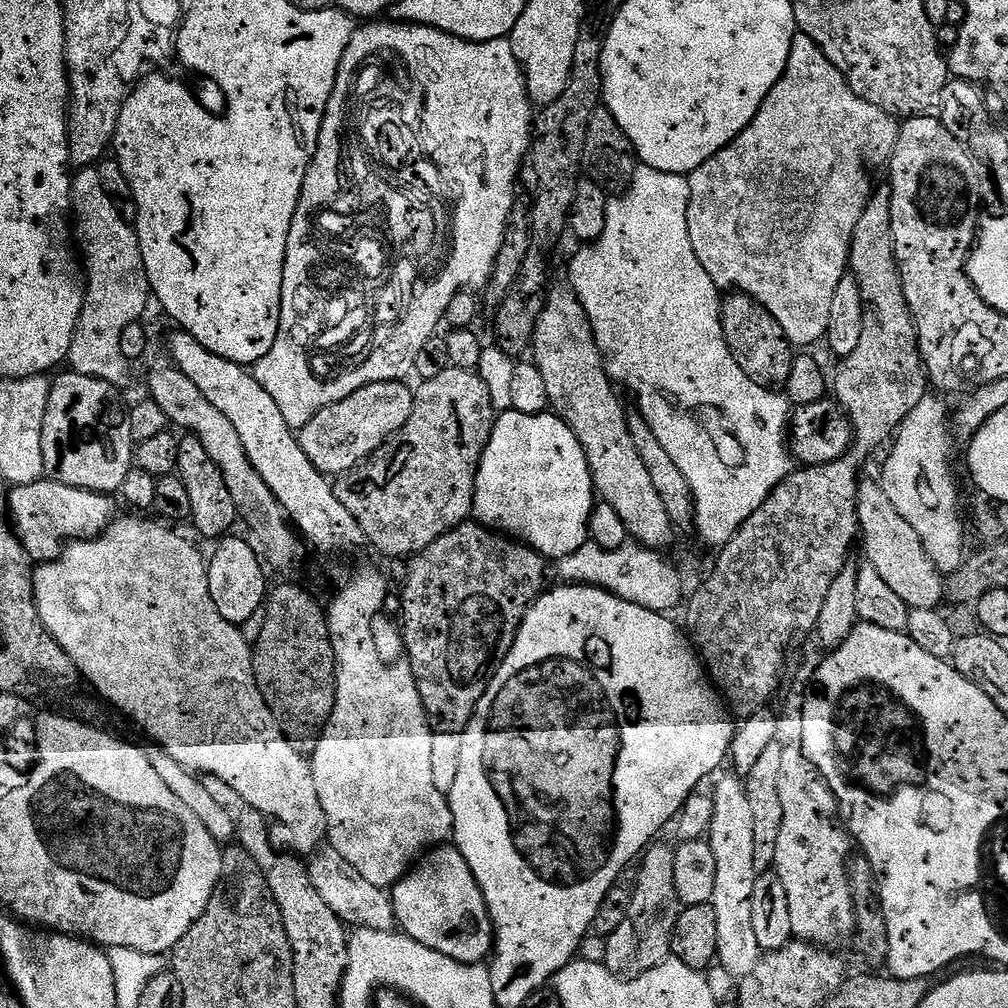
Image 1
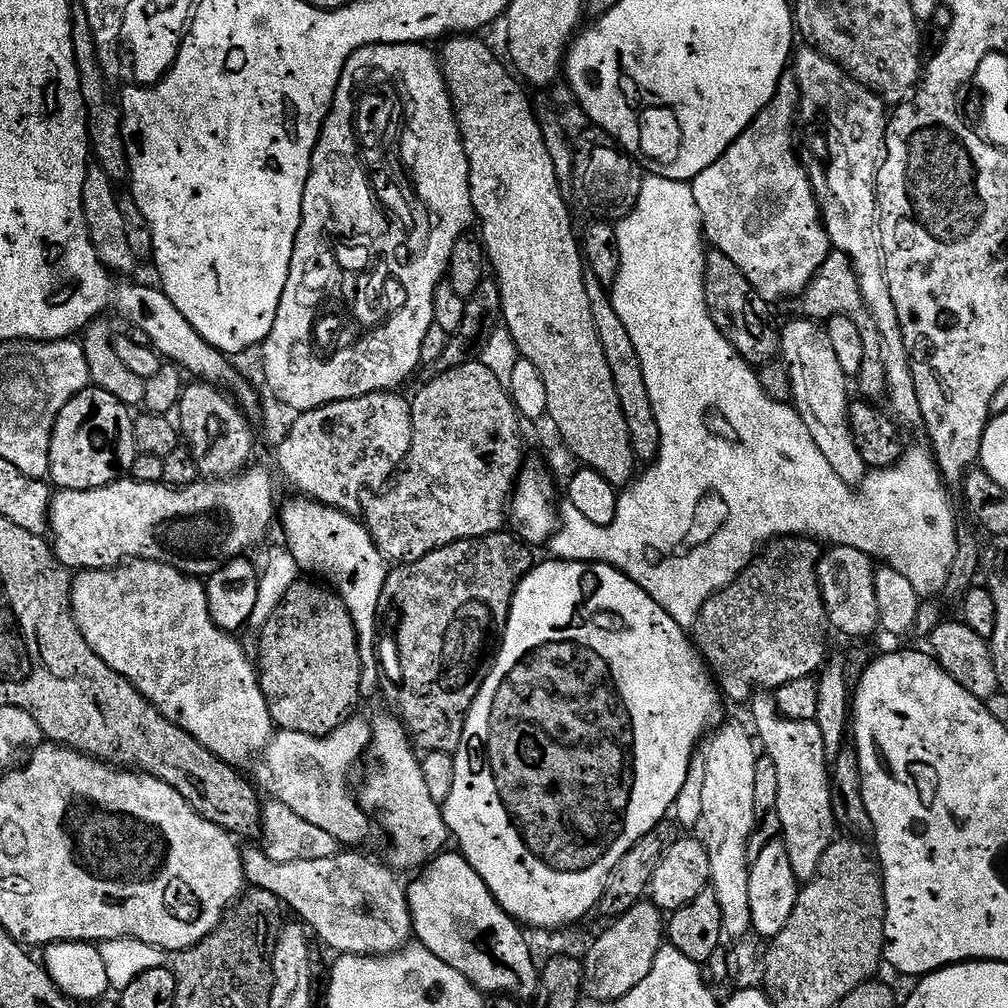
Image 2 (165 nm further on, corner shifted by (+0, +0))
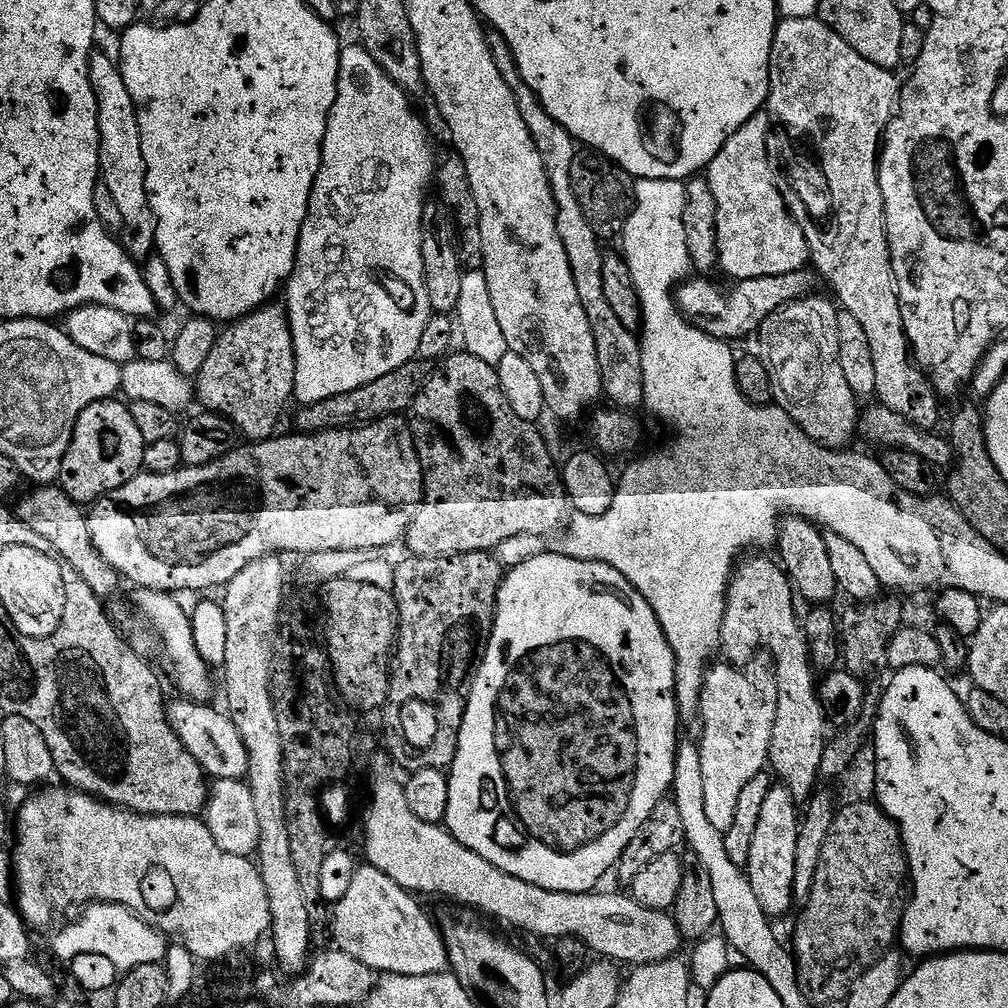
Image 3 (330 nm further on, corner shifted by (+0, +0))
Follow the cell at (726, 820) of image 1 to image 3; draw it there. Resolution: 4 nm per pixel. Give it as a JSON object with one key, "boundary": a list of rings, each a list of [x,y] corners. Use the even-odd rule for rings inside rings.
{"boundary":[[[732,662],[713,663],[708,670],[700,699],[700,719],[704,737],[698,740],[702,760],[703,793],[706,800],[707,817],[721,832],[727,832],[734,826],[735,815],[738,814],[738,798],[746,782],[754,778],[754,774],[765,771],[769,767],[768,751],[772,745],[774,722],[778,714],[778,694],[780,686],[775,675],[764,668],[752,668],[743,672],[743,667]]]}

